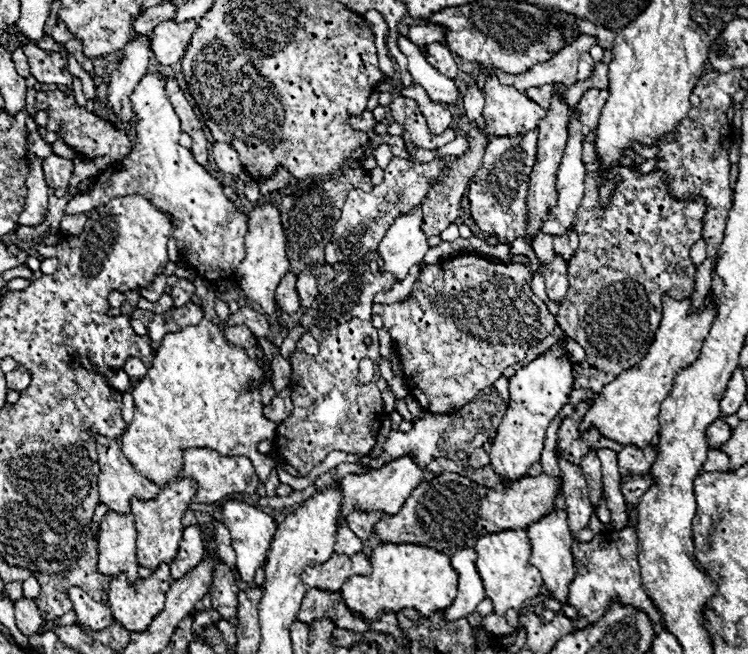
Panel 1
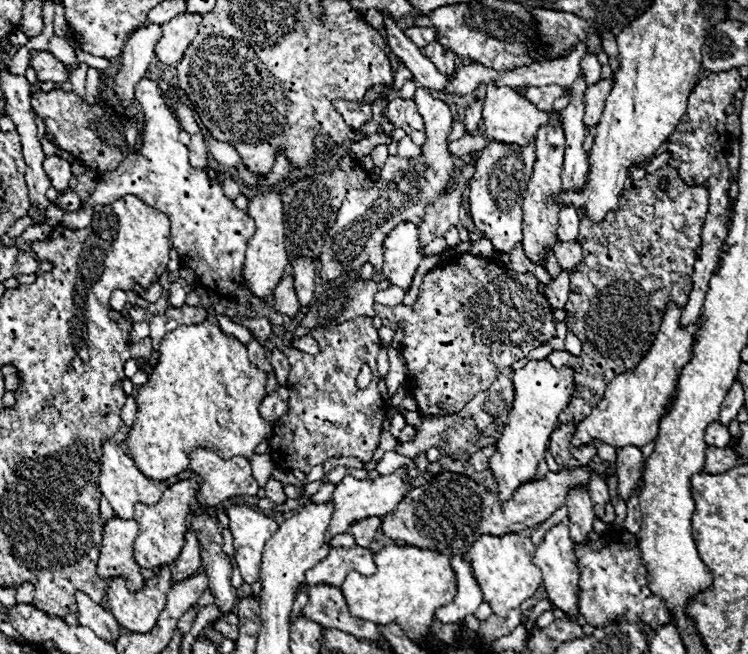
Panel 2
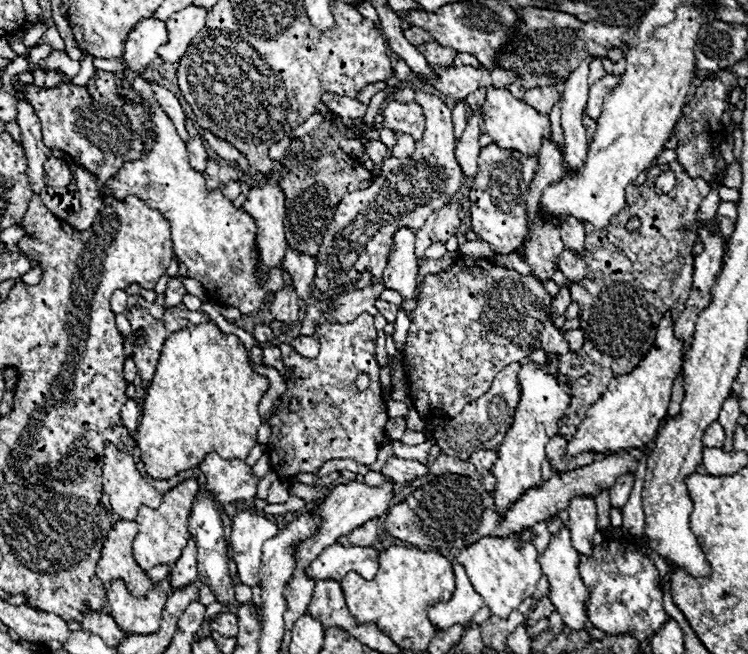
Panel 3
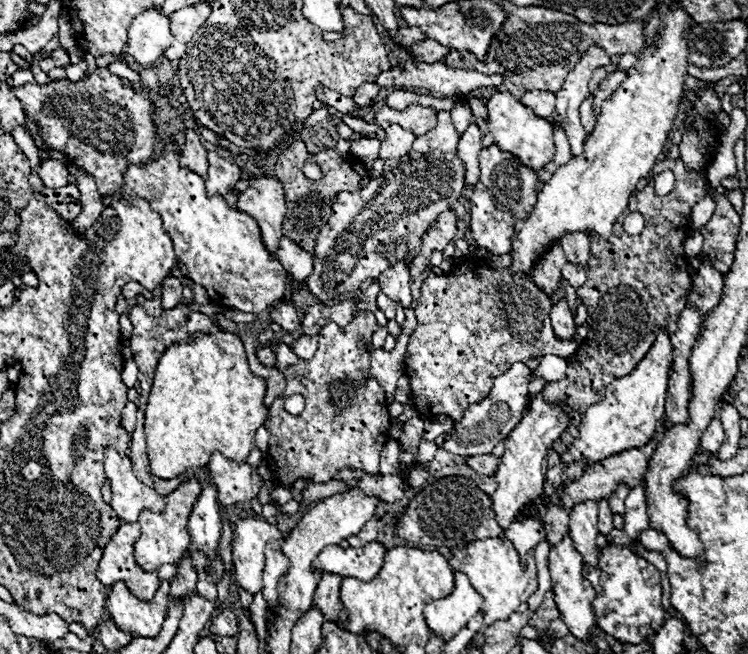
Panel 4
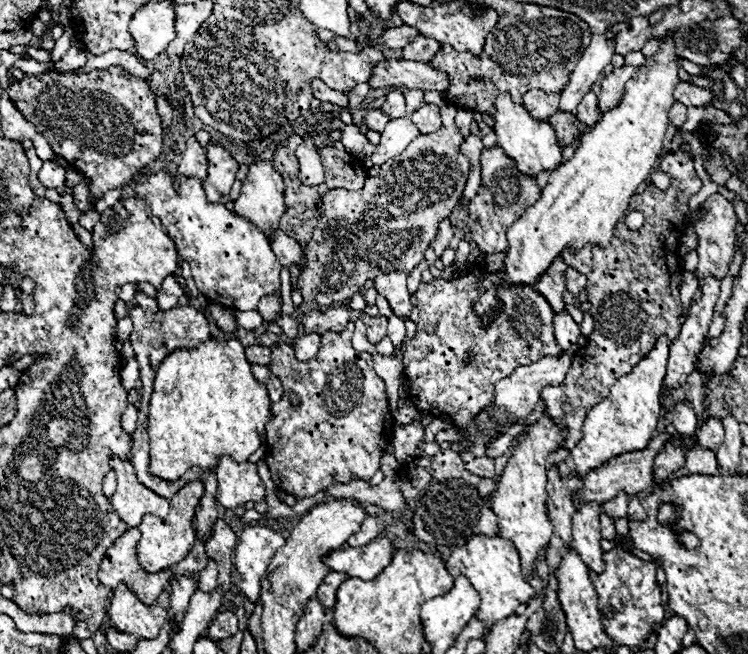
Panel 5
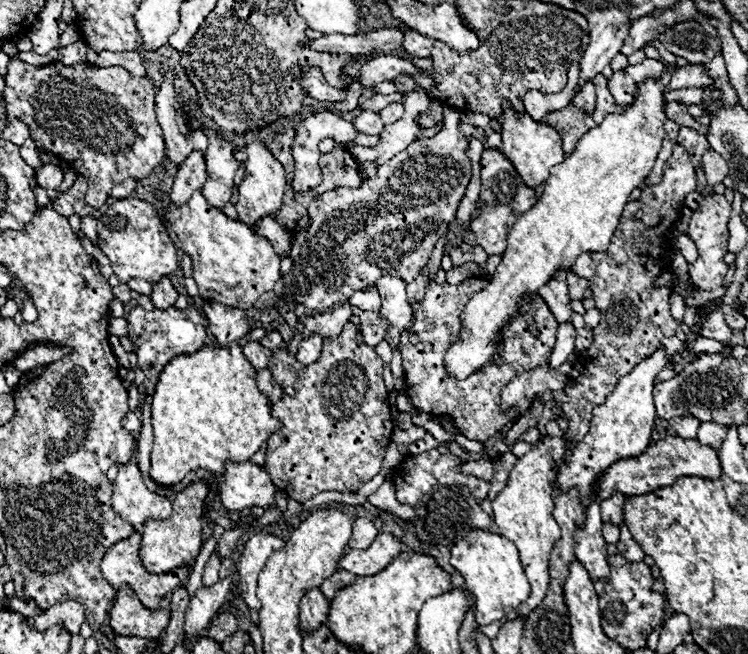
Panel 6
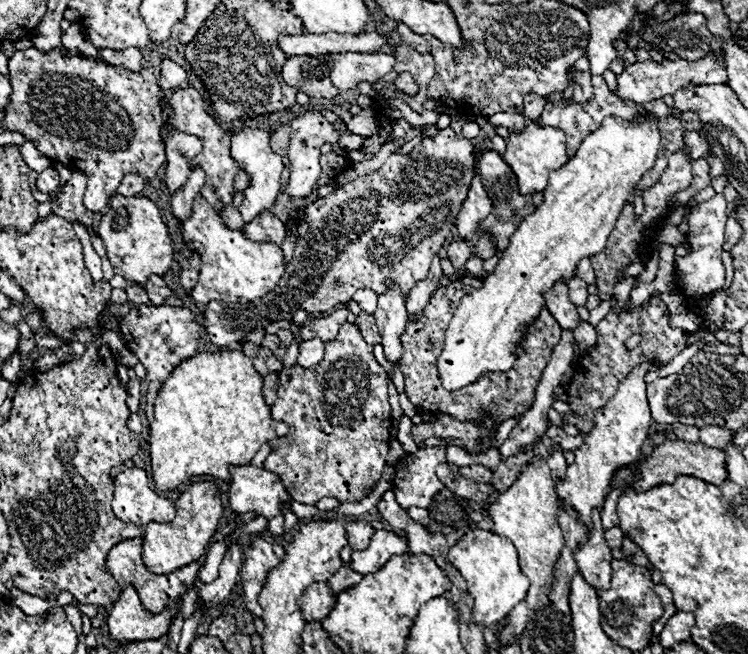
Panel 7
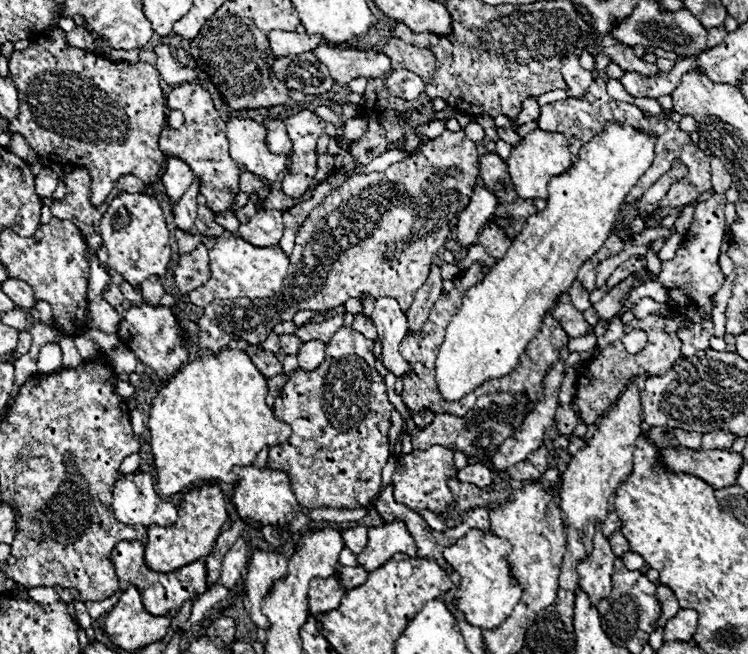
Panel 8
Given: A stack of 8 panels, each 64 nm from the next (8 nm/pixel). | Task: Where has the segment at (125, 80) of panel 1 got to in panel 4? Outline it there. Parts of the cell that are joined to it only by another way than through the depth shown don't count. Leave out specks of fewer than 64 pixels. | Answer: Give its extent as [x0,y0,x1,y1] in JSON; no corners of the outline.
[126,6,174,66]

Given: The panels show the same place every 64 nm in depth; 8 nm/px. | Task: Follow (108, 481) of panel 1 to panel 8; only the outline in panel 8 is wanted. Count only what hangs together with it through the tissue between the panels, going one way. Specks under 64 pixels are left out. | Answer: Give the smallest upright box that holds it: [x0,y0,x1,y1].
[112,474,178,526]

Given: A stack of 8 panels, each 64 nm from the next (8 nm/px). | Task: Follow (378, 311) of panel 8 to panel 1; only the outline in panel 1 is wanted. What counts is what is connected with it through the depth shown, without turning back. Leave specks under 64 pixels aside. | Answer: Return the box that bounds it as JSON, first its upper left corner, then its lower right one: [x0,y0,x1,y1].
[378,208,428,282]

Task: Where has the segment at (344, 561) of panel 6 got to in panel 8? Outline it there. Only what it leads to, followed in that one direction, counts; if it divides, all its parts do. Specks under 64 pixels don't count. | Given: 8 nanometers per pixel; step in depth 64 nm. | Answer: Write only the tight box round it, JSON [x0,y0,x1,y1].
[356,520,418,572]

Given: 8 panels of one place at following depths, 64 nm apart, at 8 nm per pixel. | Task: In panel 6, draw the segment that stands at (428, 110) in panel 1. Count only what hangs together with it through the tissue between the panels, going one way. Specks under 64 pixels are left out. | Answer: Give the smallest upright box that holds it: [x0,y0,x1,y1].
[204,106,470,346]

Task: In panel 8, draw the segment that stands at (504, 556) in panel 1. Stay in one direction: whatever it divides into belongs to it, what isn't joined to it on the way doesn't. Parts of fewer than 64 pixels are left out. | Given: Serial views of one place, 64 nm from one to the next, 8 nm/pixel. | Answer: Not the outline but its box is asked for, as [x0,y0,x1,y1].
[444,530,522,630]

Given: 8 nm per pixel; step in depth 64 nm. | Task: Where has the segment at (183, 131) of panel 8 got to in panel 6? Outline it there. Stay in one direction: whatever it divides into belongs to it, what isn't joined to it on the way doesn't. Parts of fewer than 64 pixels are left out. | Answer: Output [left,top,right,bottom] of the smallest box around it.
[182,104,238,210]

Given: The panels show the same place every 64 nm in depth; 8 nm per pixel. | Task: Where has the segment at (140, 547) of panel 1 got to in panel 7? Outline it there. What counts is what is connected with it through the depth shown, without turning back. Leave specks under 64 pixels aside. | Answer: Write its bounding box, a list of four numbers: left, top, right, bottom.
[144,482,222,574]

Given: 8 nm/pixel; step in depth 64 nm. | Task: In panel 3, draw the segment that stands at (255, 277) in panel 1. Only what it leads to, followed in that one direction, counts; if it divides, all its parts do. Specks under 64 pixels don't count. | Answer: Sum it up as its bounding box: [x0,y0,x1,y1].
[242,184,286,266]

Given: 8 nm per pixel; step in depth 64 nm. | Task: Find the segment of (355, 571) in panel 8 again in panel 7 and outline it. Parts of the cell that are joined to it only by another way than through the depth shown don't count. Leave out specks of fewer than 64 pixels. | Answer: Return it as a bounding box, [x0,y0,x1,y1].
[328,566,364,592]

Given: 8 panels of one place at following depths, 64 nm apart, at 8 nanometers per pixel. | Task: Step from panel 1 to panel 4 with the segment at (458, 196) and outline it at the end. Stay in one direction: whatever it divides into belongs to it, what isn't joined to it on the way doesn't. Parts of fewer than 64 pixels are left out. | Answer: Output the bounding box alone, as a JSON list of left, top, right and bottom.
[410,210,456,284]

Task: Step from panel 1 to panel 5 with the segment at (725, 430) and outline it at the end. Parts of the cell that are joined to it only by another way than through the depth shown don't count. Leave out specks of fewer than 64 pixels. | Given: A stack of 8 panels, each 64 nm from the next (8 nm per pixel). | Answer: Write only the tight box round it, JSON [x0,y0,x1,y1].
[696,418,724,452]

